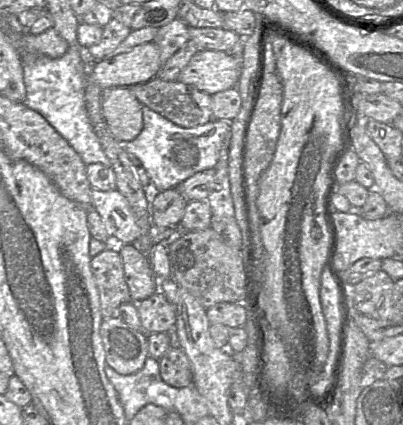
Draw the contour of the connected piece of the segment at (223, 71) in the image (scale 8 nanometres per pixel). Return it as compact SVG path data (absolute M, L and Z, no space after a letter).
M199 50L177 80L209 95L236 87L240 65L226 51Z

